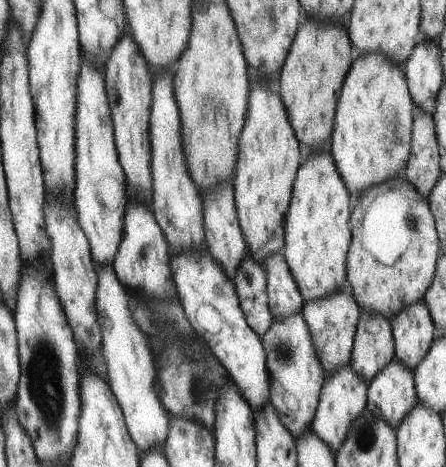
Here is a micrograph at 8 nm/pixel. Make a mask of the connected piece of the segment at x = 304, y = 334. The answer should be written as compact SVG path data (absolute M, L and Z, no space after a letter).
M300 310L280 321L273 319L259 341L265 354L265 369L269 373L267 399L276 409L281 423L295 439L310 429L326 373L322 370L308 325Z

